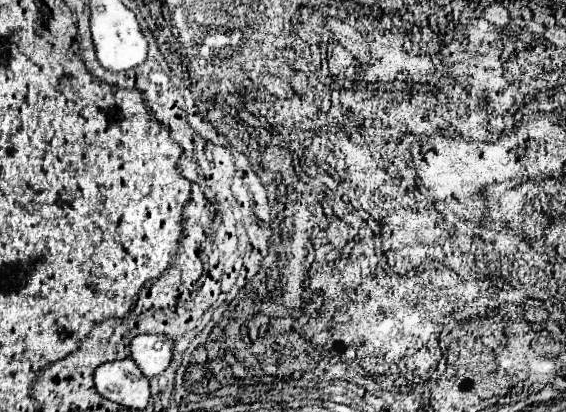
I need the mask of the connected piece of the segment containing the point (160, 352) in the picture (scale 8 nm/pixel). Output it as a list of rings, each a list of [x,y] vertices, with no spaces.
[[[141,334],[131,342],[131,358],[147,378],[157,376],[173,362],[173,340],[165,334]]]

